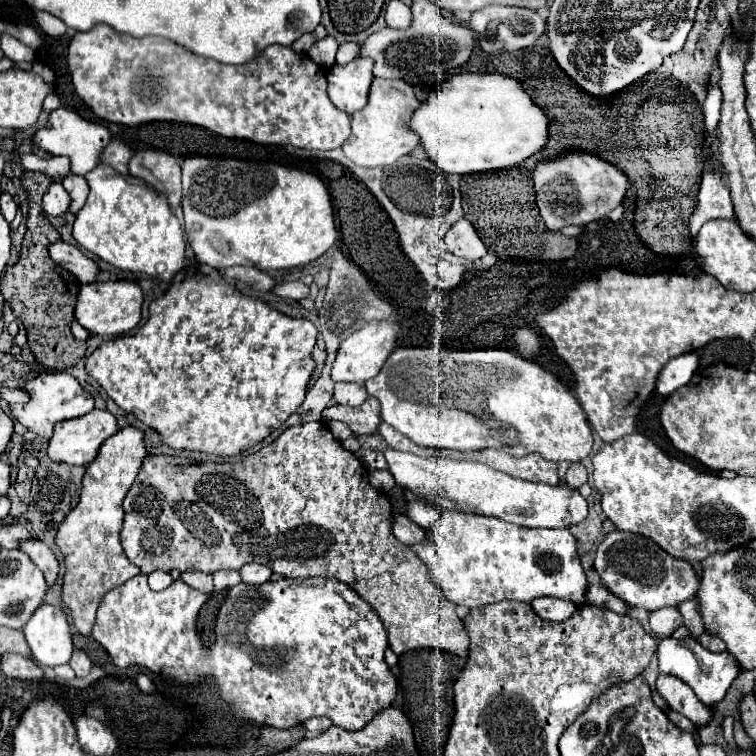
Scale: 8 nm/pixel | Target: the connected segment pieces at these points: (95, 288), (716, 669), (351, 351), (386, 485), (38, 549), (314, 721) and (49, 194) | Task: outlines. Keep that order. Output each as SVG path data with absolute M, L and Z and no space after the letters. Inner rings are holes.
M133 280L93 282L87 286L81 286L81 292L75 304L75 318L85 330L89 330L89 334L99 334L99 336L125 334L139 324L141 304L143 304L143 292L141 292L141 286Z
M665 638L657 650L657 658L659 658L659 672L681 678L685 684L693 688L693 692L705 706L713 706L719 700L723 700L731 682L739 674L737 662L733 660L733 656L729 656L729 652L721 652L721 654L709 652L693 638L683 638L683 640Z
M369 320L369 322L365 322L363 328L355 330L349 338L345 338L345 342L341 342L341 346L337 350L337 358L333 362L331 378L335 382L365 384L369 378L379 374L381 366L385 364L389 354L395 350L397 338L401 334L403 334L403 328L397 320L381 320L381 322L379 320Z
M373 470L369 474L369 482L381 492L389 492L393 488L393 484L395 484L395 478L393 478L393 474L389 470Z
M37 538L19 542L19 548L39 566L39 570L45 574L47 586L51 586L55 582L55 578L57 578L57 572L59 572L59 562L57 562L55 554Z
M311 718L311 720L305 722L305 728L307 728L309 732L323 732L323 730L327 730L329 726L331 726L331 720L327 720L327 718Z
M53 182L43 194L43 210L47 216L63 216L69 212L71 196L61 182Z

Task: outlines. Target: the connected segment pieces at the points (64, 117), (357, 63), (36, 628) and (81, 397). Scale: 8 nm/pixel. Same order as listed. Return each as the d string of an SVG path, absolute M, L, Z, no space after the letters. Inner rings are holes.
M61 106L61 108L57 108L49 114L47 128L37 130L35 136L33 136L33 142L41 150L45 150L53 156L69 156L71 158L71 172L79 174L79 176L85 176L89 170L93 170L99 164L99 154L107 146L109 138L111 138L111 134L103 124L85 120L75 110Z
M365 56L353 58L349 64L333 64L327 70L327 92L331 102L345 110L357 112L367 104L367 92L373 80L373 60Z
M39 606L29 622L23 626L25 642L31 650L31 658L39 666L67 664L73 652L69 622L59 606Z
M41 372L35 380L23 386L31 394L29 404L11 404L13 416L31 432L41 438L51 438L53 424L69 418L83 416L93 410L93 396L83 390L83 386L67 372Z

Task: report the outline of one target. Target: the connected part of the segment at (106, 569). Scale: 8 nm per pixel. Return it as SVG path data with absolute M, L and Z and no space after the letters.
M127 426L113 434L105 444L101 444L97 458L87 466L83 476L83 488L79 504L65 516L61 522L55 544L65 558L65 574L63 574L63 604L69 608L73 626L89 636L95 622L95 612L101 598L115 586L133 578L141 570L133 566L133 562L125 556L121 546L121 526L123 526L123 498L131 488L141 460L147 456L143 432Z

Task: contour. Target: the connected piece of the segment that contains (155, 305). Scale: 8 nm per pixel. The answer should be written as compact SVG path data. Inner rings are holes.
M197 264L197 266L185 266L181 272L177 272L173 282L171 282L171 286L169 286L169 290L149 304L149 318L139 328L137 334L133 334L133 336L119 336L119 338L103 342L87 358L85 368L87 368L87 374L93 376L101 384L101 388L109 394L109 398L119 408L123 408L125 412L133 414L137 420L141 420L149 428L157 430L165 446L177 448L177 450L195 450L195 452L205 452L205 454L215 454L215 456L239 456L245 450L249 450L255 444L259 444L261 440L265 440L273 430L283 426L283 422L305 400L307 384L309 384L309 380L313 376L313 370L315 370L315 360L311 356L311 350L315 346L315 338L317 338L317 328L307 318L289 318L289 316L281 314L279 310L267 306L261 300L255 300L255 298L249 298L249 296L241 296L241 292L235 290L233 286L229 286L219 276L219 272L215 268Z

